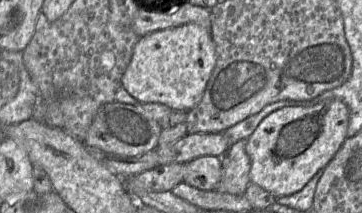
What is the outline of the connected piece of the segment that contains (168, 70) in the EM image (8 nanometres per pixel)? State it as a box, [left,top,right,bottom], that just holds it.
[121,23,216,111]

